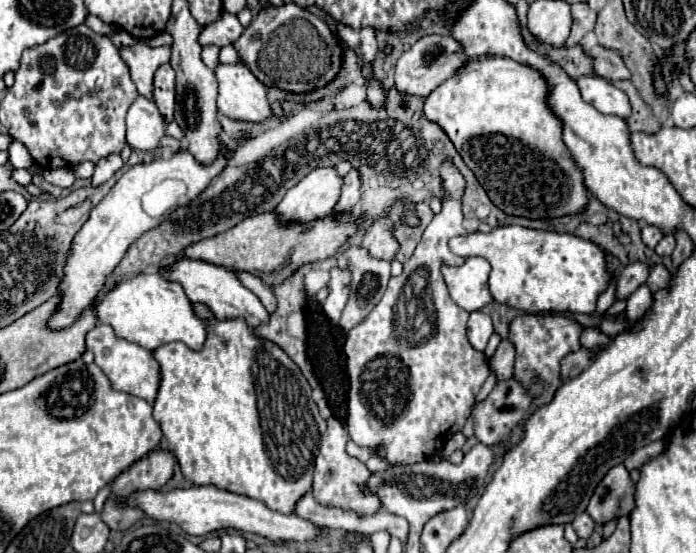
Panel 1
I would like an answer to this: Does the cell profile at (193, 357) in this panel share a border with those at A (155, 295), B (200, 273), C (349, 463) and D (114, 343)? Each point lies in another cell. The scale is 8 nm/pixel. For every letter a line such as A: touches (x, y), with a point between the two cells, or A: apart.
A: touches (183, 341)
B: touches (223, 318)
C: touches (317, 455)
D: touches (159, 375)

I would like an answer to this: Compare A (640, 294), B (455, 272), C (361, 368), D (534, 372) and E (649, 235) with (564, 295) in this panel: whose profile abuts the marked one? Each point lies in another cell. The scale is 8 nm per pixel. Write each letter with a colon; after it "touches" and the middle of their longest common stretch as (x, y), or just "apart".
A: apart
B: touches (484, 259)
C: touches (450, 247)
D: touches (550, 312)
E: apart

